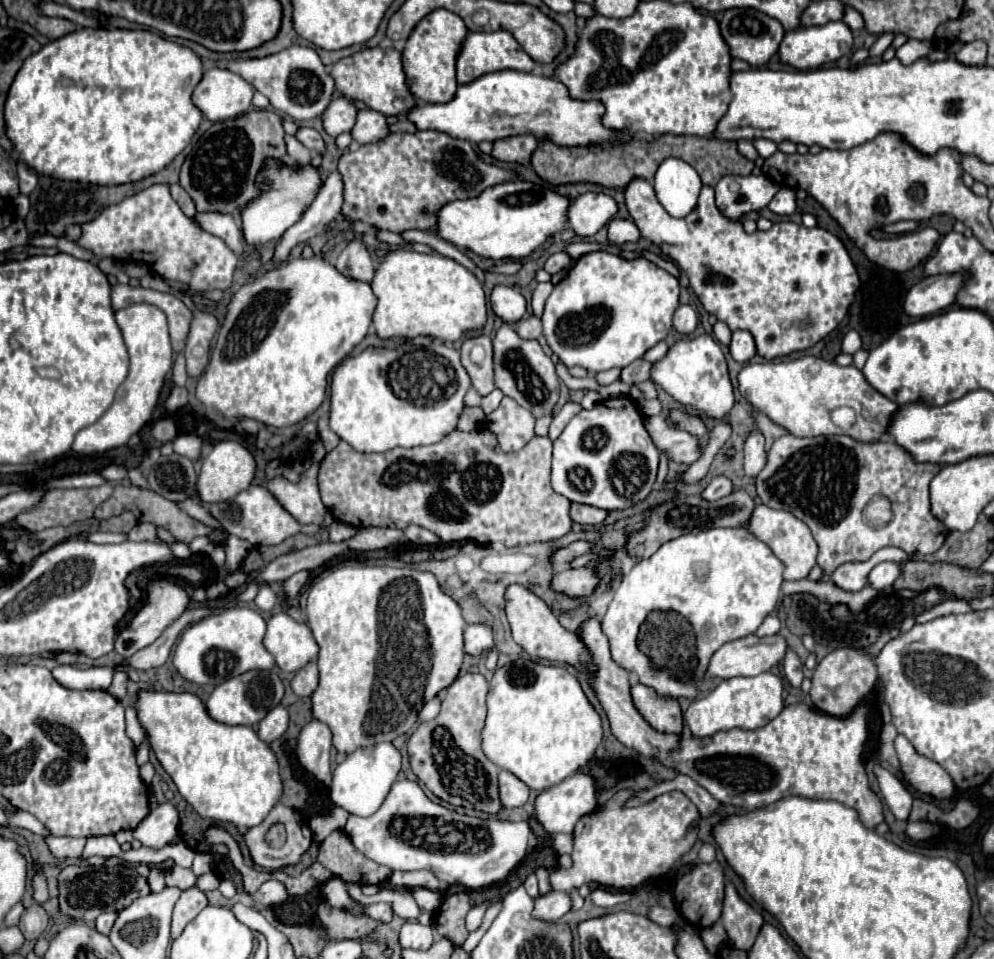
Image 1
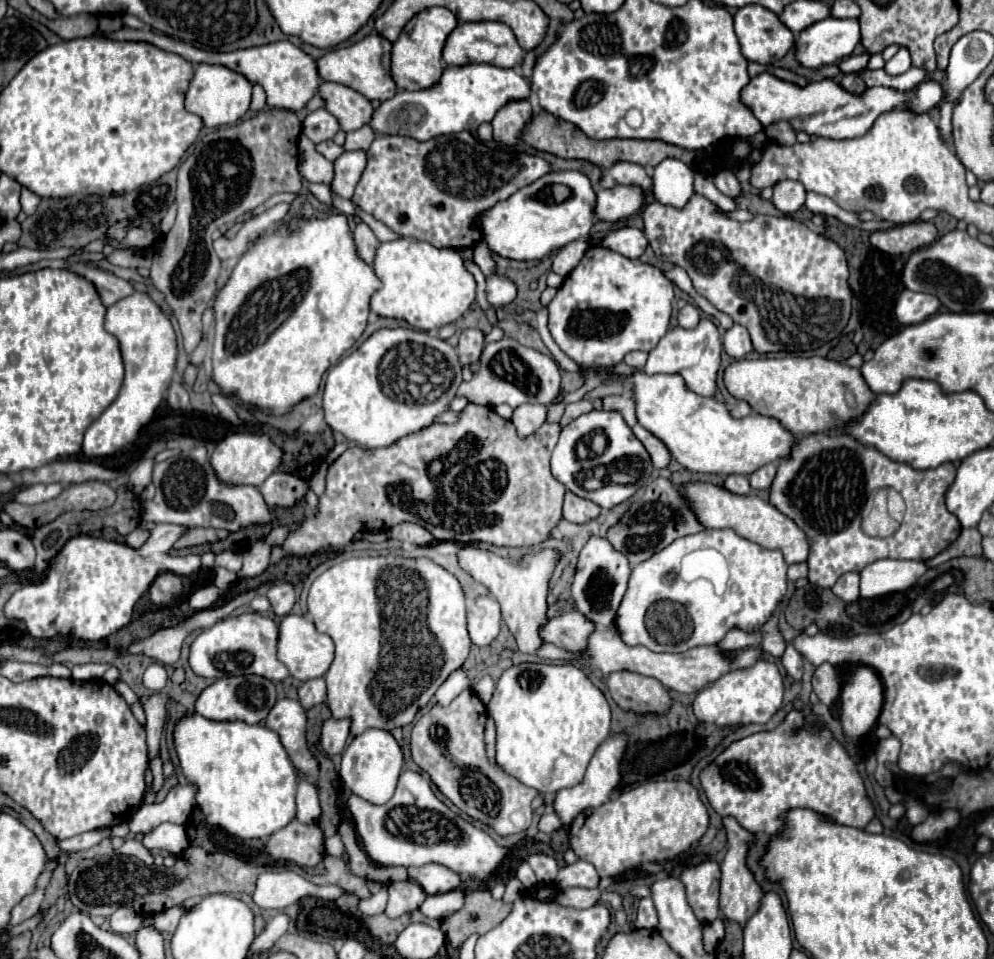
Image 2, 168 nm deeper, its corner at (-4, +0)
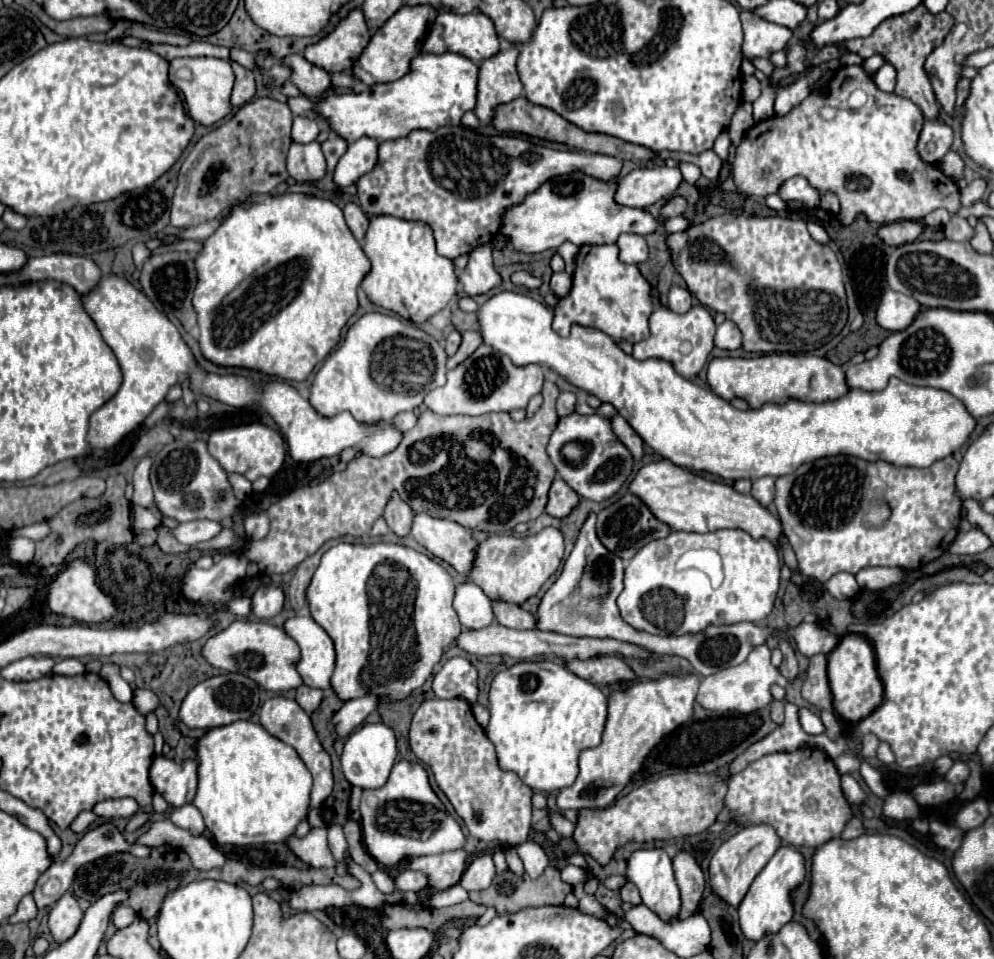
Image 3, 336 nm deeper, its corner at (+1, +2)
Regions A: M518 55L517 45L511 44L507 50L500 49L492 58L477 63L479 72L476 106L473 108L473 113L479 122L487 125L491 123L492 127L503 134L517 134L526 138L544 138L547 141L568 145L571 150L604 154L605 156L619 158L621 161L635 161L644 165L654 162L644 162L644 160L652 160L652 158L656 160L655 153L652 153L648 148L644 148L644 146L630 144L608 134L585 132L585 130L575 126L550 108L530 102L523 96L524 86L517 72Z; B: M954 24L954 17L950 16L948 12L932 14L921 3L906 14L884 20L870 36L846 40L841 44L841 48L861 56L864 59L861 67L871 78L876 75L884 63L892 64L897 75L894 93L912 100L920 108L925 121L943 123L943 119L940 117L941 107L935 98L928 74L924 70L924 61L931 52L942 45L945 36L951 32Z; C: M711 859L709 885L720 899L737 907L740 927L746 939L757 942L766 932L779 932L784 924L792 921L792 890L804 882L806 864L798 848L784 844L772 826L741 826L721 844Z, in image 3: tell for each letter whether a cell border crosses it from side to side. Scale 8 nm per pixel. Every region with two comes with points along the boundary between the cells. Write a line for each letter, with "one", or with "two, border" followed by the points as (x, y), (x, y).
A: two, border (522, 95), (506, 103), (500, 103), (493, 111), (490, 118), (491, 122)
B: two, border (864, 59), (869, 55), (878, 53), (885, 62)
C: two, border (783, 843), (753, 878), (737, 907)

